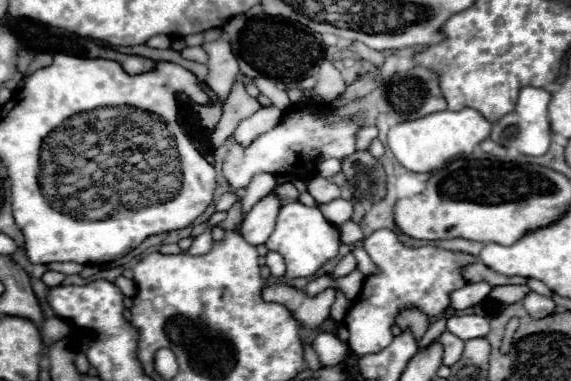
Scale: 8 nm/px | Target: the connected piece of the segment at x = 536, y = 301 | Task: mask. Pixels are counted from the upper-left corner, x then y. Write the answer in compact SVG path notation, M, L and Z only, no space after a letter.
M529 292L529 294L523 298L523 306L525 306L527 314L529 314L531 318L535 318L535 320L545 318L545 316L549 316L549 314L555 312L555 302L553 302L551 298L547 298L547 296L537 294L537 292Z

